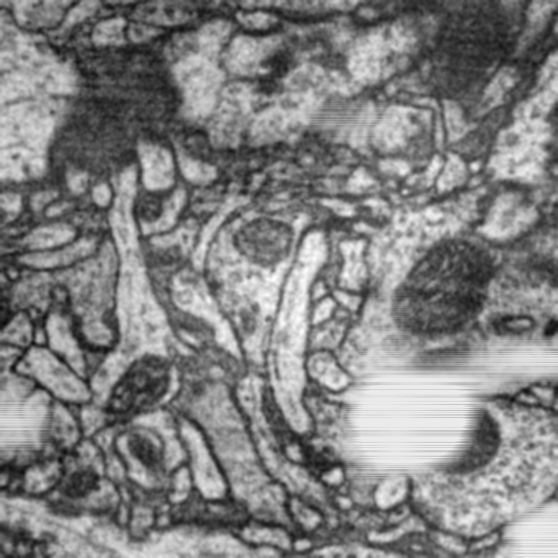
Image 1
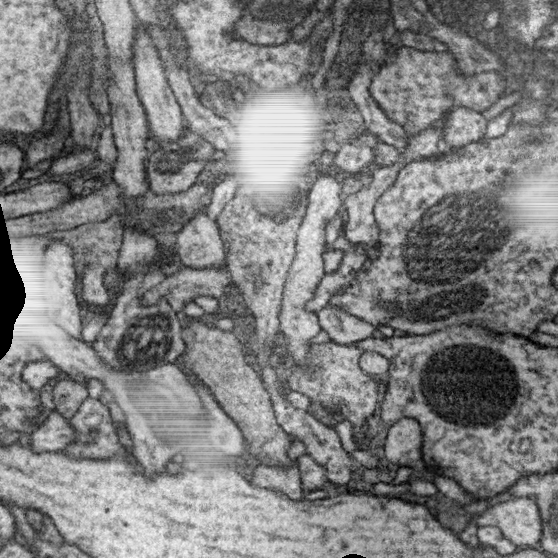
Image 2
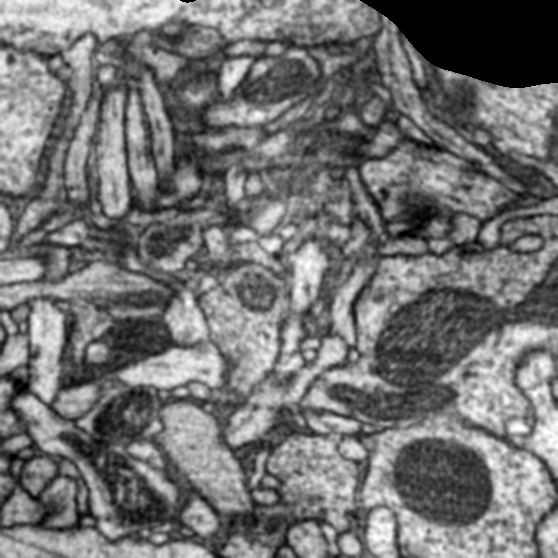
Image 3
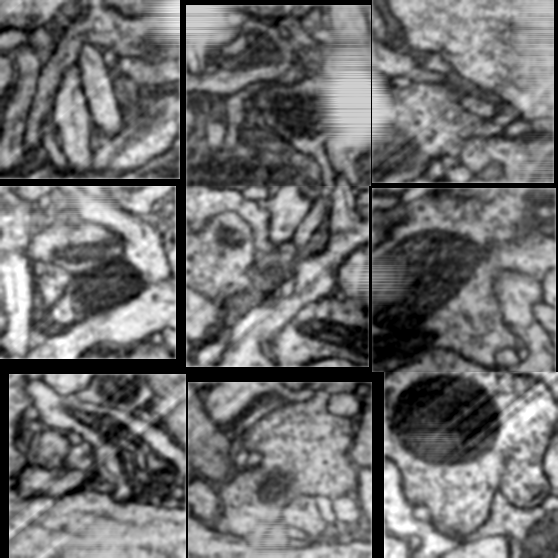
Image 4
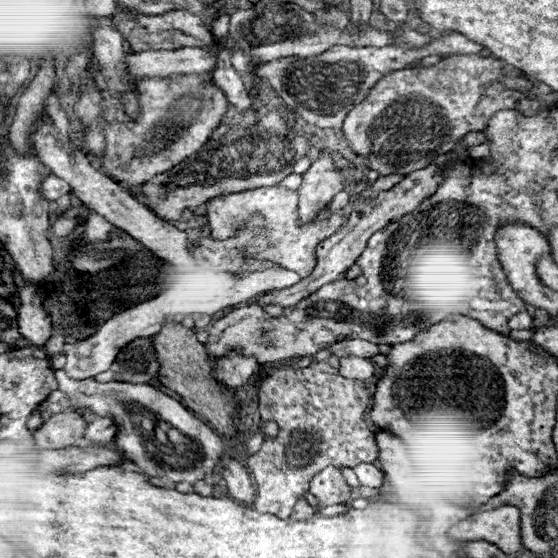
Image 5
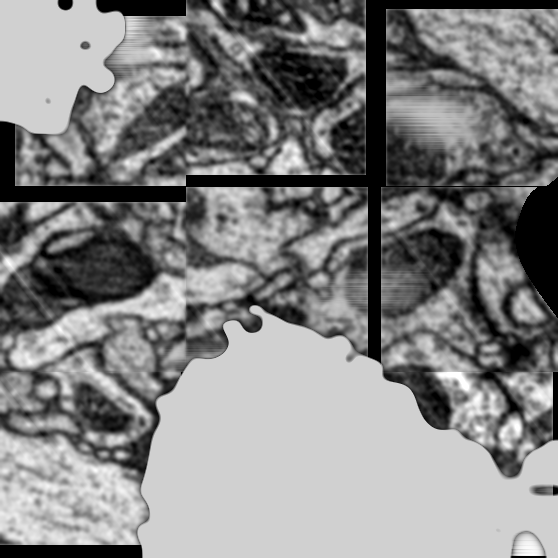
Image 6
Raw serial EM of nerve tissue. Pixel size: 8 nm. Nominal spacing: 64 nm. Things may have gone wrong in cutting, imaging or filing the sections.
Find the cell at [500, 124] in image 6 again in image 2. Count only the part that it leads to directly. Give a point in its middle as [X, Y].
[417, 88]

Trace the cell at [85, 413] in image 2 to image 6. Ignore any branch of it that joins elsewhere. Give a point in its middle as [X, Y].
[47, 392]

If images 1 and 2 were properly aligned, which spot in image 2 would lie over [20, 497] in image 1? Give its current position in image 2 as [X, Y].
[25, 460]

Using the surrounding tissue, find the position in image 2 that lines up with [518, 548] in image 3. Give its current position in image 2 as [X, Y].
[550, 442]

